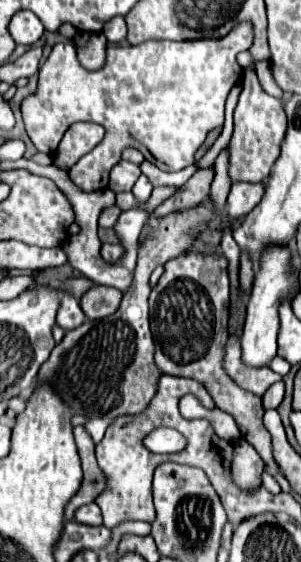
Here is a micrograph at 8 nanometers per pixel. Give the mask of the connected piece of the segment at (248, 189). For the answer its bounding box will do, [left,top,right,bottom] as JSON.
[228,181,264,219]

